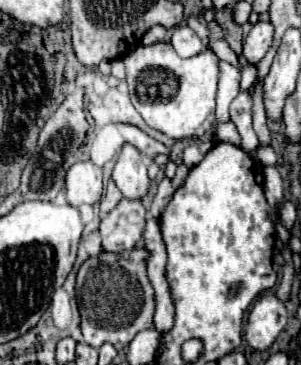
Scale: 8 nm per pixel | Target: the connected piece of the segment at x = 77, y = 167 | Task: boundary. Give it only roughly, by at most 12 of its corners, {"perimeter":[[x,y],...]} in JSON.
{"perimeter":[[76,162],[66,174],[72,206],[96,204],[102,168]]}

